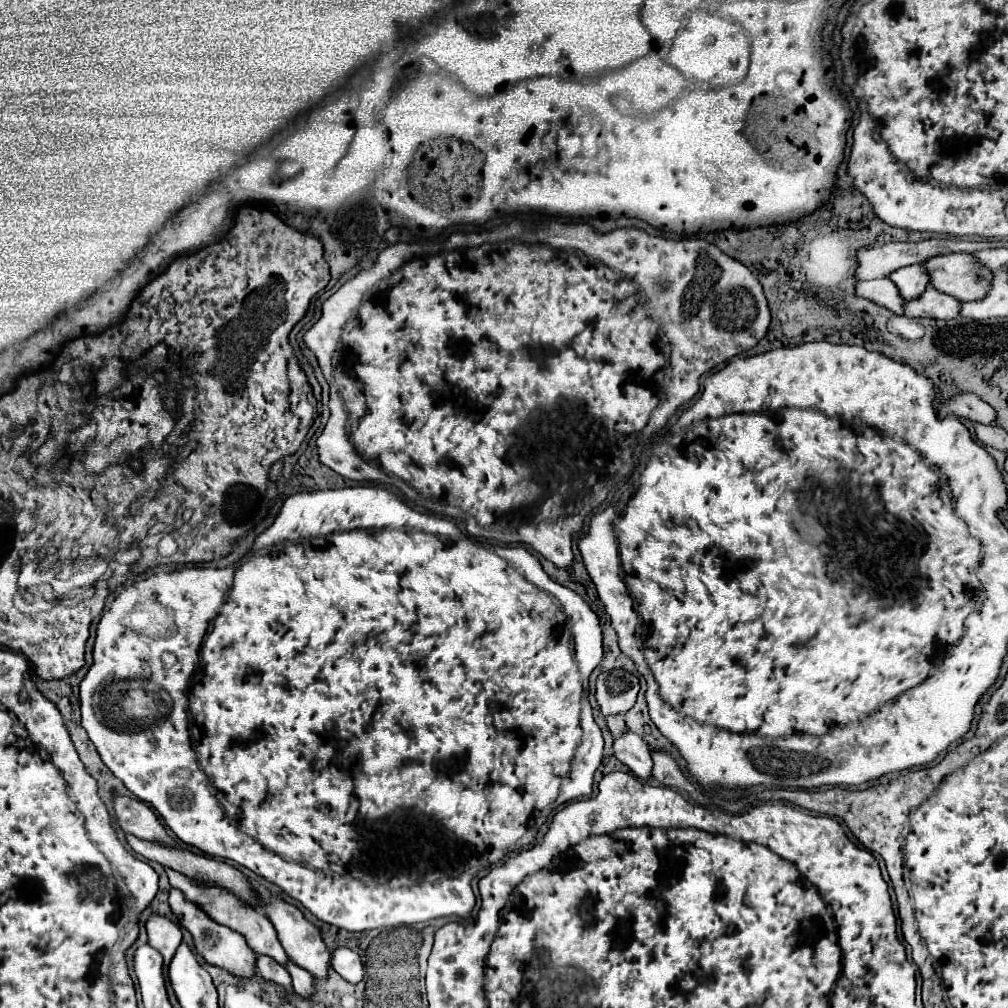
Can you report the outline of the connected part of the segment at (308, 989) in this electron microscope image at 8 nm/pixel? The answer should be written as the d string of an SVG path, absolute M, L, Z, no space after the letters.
M292 961L286 965L286 969L288 969L288 973L292 975L294 991L296 991L298 995L302 995L302 999L310 999L310 997L314 995L314 977L312 977L308 971L304 971L302 967L294 965Z

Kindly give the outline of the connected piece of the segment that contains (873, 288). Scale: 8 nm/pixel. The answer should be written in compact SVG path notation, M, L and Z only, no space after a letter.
M878 279L878 281L858 281L856 295L866 297L878 305L884 305L886 309L894 311L896 315L904 313L904 297L900 295L898 287L890 279Z

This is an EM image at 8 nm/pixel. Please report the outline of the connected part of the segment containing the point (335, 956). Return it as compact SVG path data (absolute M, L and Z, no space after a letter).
M340 947L332 953L330 965L334 967L336 973L340 973L348 983L360 983L364 979L364 967L362 967L362 959L356 951L348 949L348 947Z

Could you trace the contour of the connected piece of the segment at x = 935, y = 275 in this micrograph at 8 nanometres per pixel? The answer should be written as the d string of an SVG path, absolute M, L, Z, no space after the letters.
M950 253L942 255L938 259L930 259L930 263L924 263L926 271L930 271L930 285L938 291L944 291L948 295L954 295L964 301L980 301L990 293L990 281L992 271L978 263L978 259L970 253Z

